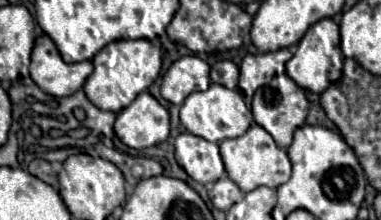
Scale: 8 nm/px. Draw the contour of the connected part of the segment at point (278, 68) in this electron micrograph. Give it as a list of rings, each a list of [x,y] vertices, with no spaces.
[[[288,48],[269,53],[257,53],[257,55],[245,55],[241,63],[241,77],[239,87],[241,91],[251,97],[255,89],[267,85],[277,75],[287,75],[285,65],[291,59],[293,53]]]

